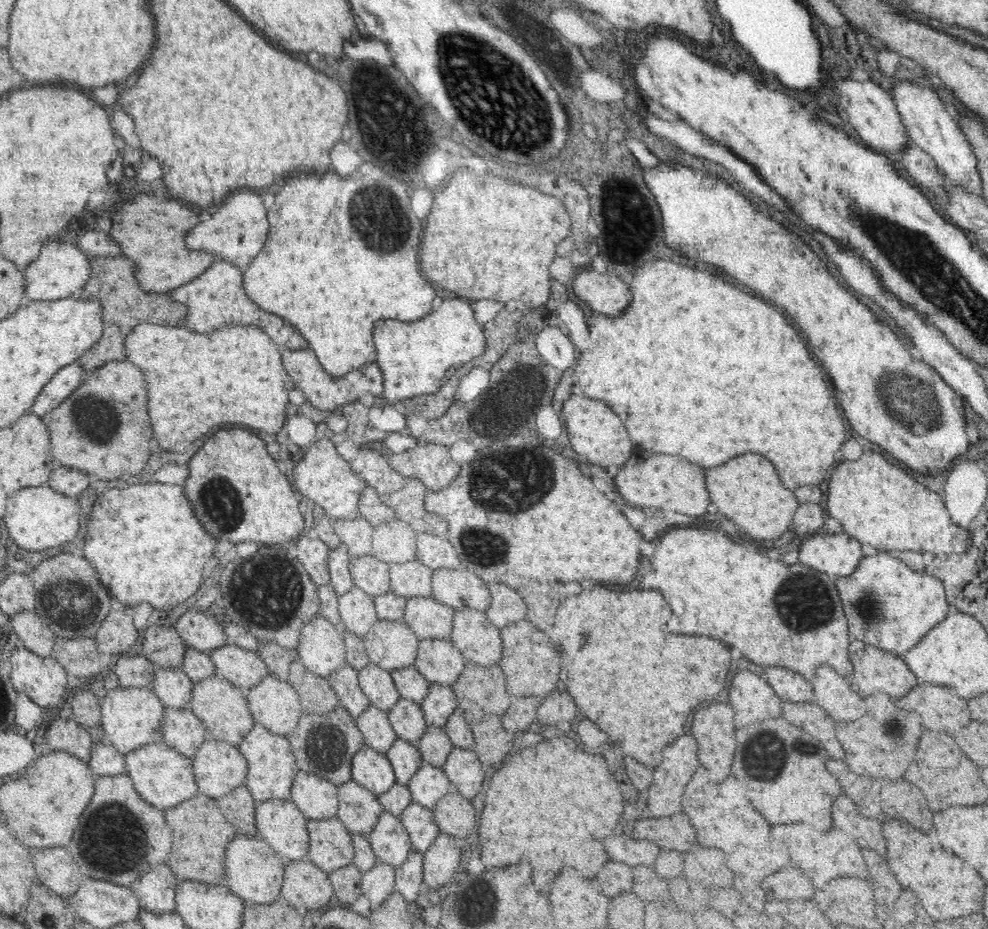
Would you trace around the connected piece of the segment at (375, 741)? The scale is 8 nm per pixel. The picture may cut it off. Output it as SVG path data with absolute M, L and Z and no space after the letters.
M372 704L355 721L364 736L364 744L376 751L388 752L397 740L396 731L392 729L388 719L388 712Z

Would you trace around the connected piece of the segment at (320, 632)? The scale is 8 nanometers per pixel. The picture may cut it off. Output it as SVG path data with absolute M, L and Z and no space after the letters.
M321 614L301 629L298 660L312 673L328 676L347 663L346 644L341 628Z

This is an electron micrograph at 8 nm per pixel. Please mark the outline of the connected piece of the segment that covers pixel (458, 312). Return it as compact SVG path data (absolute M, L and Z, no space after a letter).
M464 298L444 299L436 310L412 322L378 320L372 328L372 341L384 377L382 402L384 398L412 398L412 394L436 392L459 366L482 356L484 338L484 327L475 318L472 301Z

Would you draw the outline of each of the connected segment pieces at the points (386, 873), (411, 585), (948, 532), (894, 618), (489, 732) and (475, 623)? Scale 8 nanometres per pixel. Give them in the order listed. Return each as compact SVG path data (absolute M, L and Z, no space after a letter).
M378 860L368 872L362 873L360 880L362 895L370 900L372 908L381 905L386 898L396 892L394 872L395 867Z
M400 564L392 568L392 589L393 593L404 598L410 597L431 597L432 589L432 572L424 564L420 564L420 576L414 564Z
M872 452L856 462L846 460L834 470L828 482L826 513L827 517L840 521L844 532L862 544L870 542L870 545L875 548L894 548L894 551L915 551L924 548L926 552L934 552L934 554L942 554L942 552L950 554L950 552L962 552L966 548L964 542L968 540L968 532L956 526L956 523L951 520L944 506L944 500L936 492L918 484L906 470L892 466L886 458Z
M886 550L877 555L864 556L850 576L836 577L836 586L844 604L844 614L848 618L849 636L900 656L916 646L936 624L948 616L946 592L940 579L911 570L901 559L890 557Z
M480 722L474 728L478 758L486 764L500 762L512 748L512 736L502 728L502 722Z
M455 610L453 615L450 640L460 649L466 661L486 667L498 664L502 658L500 630L488 620L484 611Z

